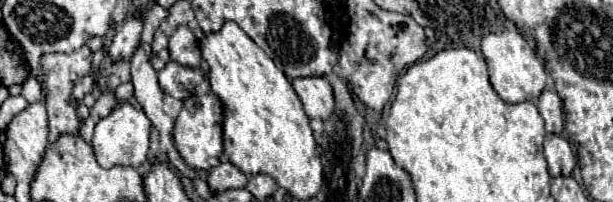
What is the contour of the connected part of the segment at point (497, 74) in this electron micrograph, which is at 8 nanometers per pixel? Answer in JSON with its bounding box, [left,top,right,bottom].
[482,31,546,103]

